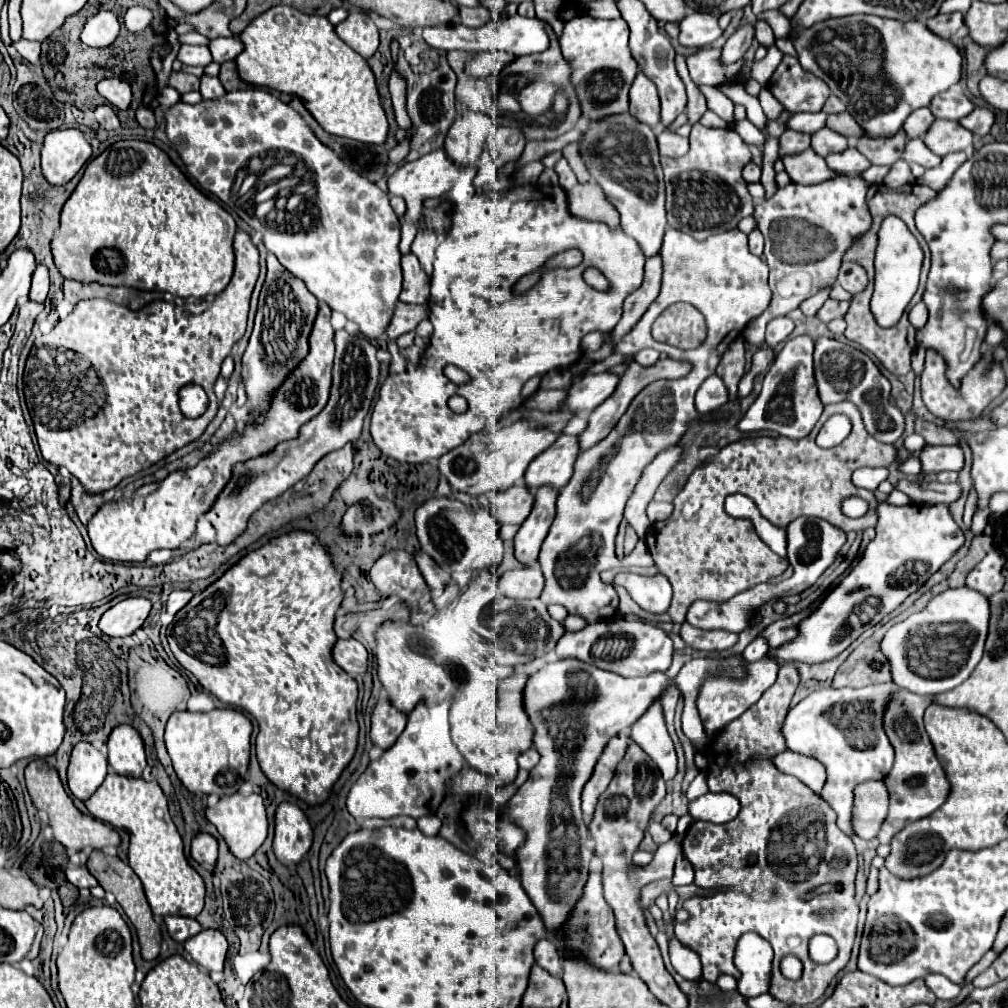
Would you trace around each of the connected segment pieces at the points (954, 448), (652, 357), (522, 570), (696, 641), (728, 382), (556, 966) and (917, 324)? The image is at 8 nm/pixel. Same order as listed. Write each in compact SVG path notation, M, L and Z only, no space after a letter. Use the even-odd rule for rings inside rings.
M927 445L921 451L921 465L923 475L927 473L939 473L939 471L961 471L965 465L963 449L959 445Z
M641 349L635 355L635 361L641 363L641 365L653 365L657 359L659 359L659 353L655 349Z
M519 567L503 573L497 587L507 599L535 599L543 591L543 573L533 567Z
M687 621L681 625L681 639L685 641L687 647L694 650L706 652L720 652L733 647L737 643L737 635L727 633L727 631L703 631Z
M735 339L729 349L725 351L721 363L717 365L717 375L723 379L727 393L729 393L729 401L739 399L737 393L737 385L741 381L745 373L745 347L743 347L743 339Z
M545 937L535 945L535 961L541 969L547 969L553 975L561 975L563 967L561 967L561 959L555 951L555 945Z
M921 301L913 306L908 314L910 323L916 328L922 328L928 319L928 310L926 305Z

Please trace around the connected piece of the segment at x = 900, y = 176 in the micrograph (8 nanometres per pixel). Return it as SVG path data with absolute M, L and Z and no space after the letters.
M897 161L891 169L889 169L889 173L887 173L887 177L885 177L885 185L887 187L891 187L891 189L899 189L899 187L903 187L903 185L907 185L907 183L913 183L915 181L915 177L911 175L911 169L909 169L909 165L905 163L905 161Z

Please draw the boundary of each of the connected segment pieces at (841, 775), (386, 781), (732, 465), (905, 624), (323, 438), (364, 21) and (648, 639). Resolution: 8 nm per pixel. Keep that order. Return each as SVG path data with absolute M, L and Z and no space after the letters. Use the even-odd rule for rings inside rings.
M883 683L883 685L869 685L865 689L821 689L819 693L811 693L809 697L805 697L799 705L795 705L787 719L785 719L785 727L783 727L783 735L787 741L787 749L809 755L819 759L825 769L827 769L827 783L821 791L821 797L835 809L837 813L837 825L851 837L855 835L853 831L853 789L855 785L869 781L869 779L883 779L887 777L887 773L893 767L893 747L885 735L883 729L883 713L887 709L887 703L891 699L891 695L895 693L895 689L899 689L895 683ZM857 701L869 701L867 705L859 705L859 715L861 715L861 727L867 727L865 731L865 749L857 749L855 745L851 745L849 737L845 735L845 725L841 723L841 711L845 711L843 707L847 703Z
M451 699L435 707L419 703L407 715L407 727L395 745L383 751L379 759L371 761L351 787L347 795L347 809L355 819L391 819L395 815L419 819L423 815L433 815L439 809L443 797L447 795L447 783L463 769L463 755L455 749L449 737L449 707Z
M839 401L839 405L827 405L821 419L815 425L815 429L799 441L787 439L787 437L749 437L749 439L729 443L715 457L709 457L705 463L701 463L691 473L685 487L673 499L673 513L669 515L669 519L661 521L661 523L655 523L649 529L649 539L647 541L649 541L649 549L653 549L651 555L655 559L655 569L659 573L663 573L667 579L671 579L673 601L671 601L671 607L661 615L653 615L653 613L647 613L643 609L637 609L637 617L647 619L647 621L683 623L685 613L687 613L687 609L693 601L697 601L697 599L725 601L725 599L729 599L729 597L733 597L733 595L737 595L737 593L741 593L741 591L745 591L745 589L749 589L757 583L765 583L773 577L783 575L783 571L789 567L787 559L779 557L777 553L771 553L771 549L767 549L767 545L763 545L763 541L755 533L751 521L733 519L725 513L723 501L725 501L727 495L743 493L743 495L751 497L757 503L761 515L767 521L771 521L773 525L779 525L779 527L787 527L787 523L793 521L799 515L809 515L809 517L823 517L825 521L833 523L835 527L839 527L847 533L849 531L865 531L869 527L875 527L875 523L877 523L875 515L865 515L863 519L849 519L841 513L841 501L849 495L859 495L859 497L867 499L869 503L875 503L873 493L869 493L865 489L857 489L851 483L851 473L859 467L889 467L895 461L897 461L897 447L875 441L865 431L859 409L855 409L855 405L851 405L849 401ZM831 411L849 411L849 417L853 421L853 431L841 445L831 447L831 449L821 449L815 443L815 437L817 437L821 425L831 417Z
M947 589L935 595L927 609L893 625L881 643L881 649L891 663L893 681L911 693L929 697L961 685L981 661L989 615L989 599L975 589Z
M345 329L335 333L335 365L333 365L333 387L327 407L303 425L301 435L293 441L279 443L271 453L239 463L233 467L233 477L205 515L207 521L217 531L217 545L231 545L247 527L249 517L269 499L279 497L283 491L293 487L297 481L307 477L315 463L327 453L341 449L345 443L355 441L361 435L363 419L371 409L373 391L379 379L379 361L375 357L375 347L363 335L349 335Z
M279 5L279 7L273 7L273 9L265 11L263 15L259 15L239 35L239 39L245 43L245 49L235 61L237 61L239 75L241 75L241 79L245 83L263 85L263 87L269 87L269 89L275 89L275 91L281 91L281 93L301 97L305 107L311 111L311 115L331 135L347 137L347 139L353 139L353 141L359 141L359 143L369 143L369 145L373 145L373 143L375 145L385 145L387 133L389 133L389 123L387 123L387 115L385 115L385 109L383 109L381 99L379 99L375 75L373 75L371 67L365 61L379 47L379 31L377 31L373 19L367 13L355 9L355 11L349 13L349 17L343 23L333 27L327 17L305 15L305 13L301 13L301 11L293 9L293 7ZM277 13L283 13L287 17L285 25L279 25L275 21Z
M615 617L615 619L587 625L581 631L565 631L557 641L555 653L559 659L575 657L599 669L617 673L621 677L641 677L653 671L669 669L671 655L673 655L673 641L661 627L653 623L627 621L627 619Z

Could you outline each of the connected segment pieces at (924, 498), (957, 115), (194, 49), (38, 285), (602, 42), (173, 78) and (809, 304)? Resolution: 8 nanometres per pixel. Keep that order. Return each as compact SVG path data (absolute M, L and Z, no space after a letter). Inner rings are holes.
M901 479L897 485L899 491L907 493L913 501L917 501L917 505L935 505L935 503L953 503L963 495L963 489L959 483L927 483L927 481L907 481Z
M959 87L939 93L939 97L935 97L929 107L937 119L953 119L953 121L967 117L975 109L975 105Z
M183 45L177 53L177 59L185 65L201 65L201 67L207 67L213 61L209 47L197 47L197 45Z
M37 265L35 273L33 273L29 299L37 301L37 303L43 303L45 297L47 297L47 291L49 291L49 271L47 271L45 265Z
M579 15L565 23L565 31L559 41L561 53L571 65L571 81L579 95L585 119L593 121L627 111L627 93L637 75L637 61L631 57L627 41L629 29L621 17L593 19L589 15Z
M171 71L169 79L167 79L167 85L175 87L179 93L187 93L187 91L199 91L199 77L195 75L189 75L189 73L175 73Z
M827 289L827 291L819 291L815 297L811 297L811 299L807 299L807 301L801 303L801 311L803 311L807 317L815 317L817 311L821 309L821 305L823 305L827 299L829 299L829 289Z

